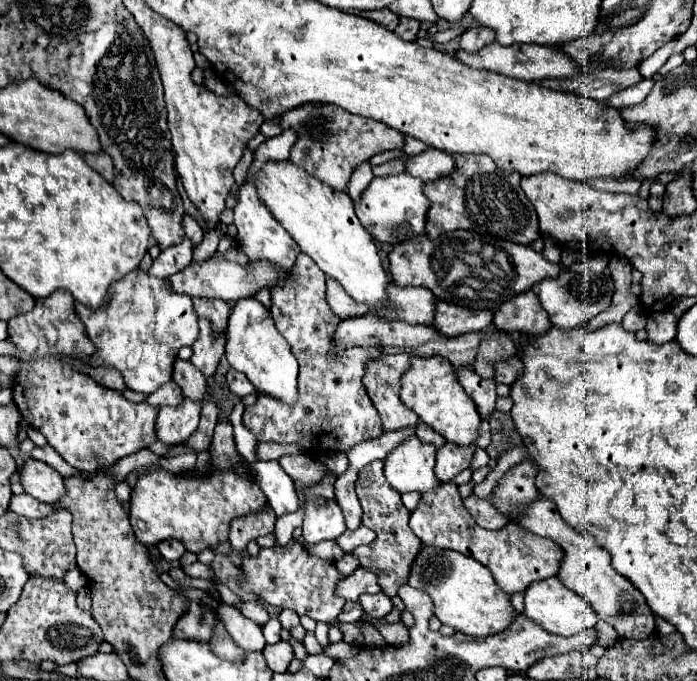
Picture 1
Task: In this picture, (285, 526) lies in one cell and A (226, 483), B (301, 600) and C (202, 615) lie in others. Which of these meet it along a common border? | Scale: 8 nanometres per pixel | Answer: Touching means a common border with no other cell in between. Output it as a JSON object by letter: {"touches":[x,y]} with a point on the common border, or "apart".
{"A":"apart","B":{"touches":[283,545]},"C":"apart"}

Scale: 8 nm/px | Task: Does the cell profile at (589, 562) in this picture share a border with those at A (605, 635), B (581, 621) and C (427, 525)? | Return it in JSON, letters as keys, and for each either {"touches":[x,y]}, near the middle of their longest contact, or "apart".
{"A":{"touches":[610,625]},"B":{"touches":[579,595]},"C":{"touches":[549,539]}}

